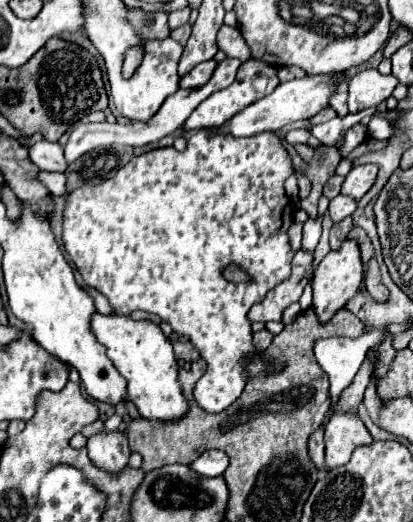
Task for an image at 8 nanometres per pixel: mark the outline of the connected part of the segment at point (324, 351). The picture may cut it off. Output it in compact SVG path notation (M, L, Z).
M381 328L375 332L363 332L359 338L321 338L313 344L317 364L323 368L323 372L327 372L331 382L331 407L322 423L324 427L334 413L333 408L339 402L341 392L353 382L363 356L373 344L381 342L383 332L385 330Z

